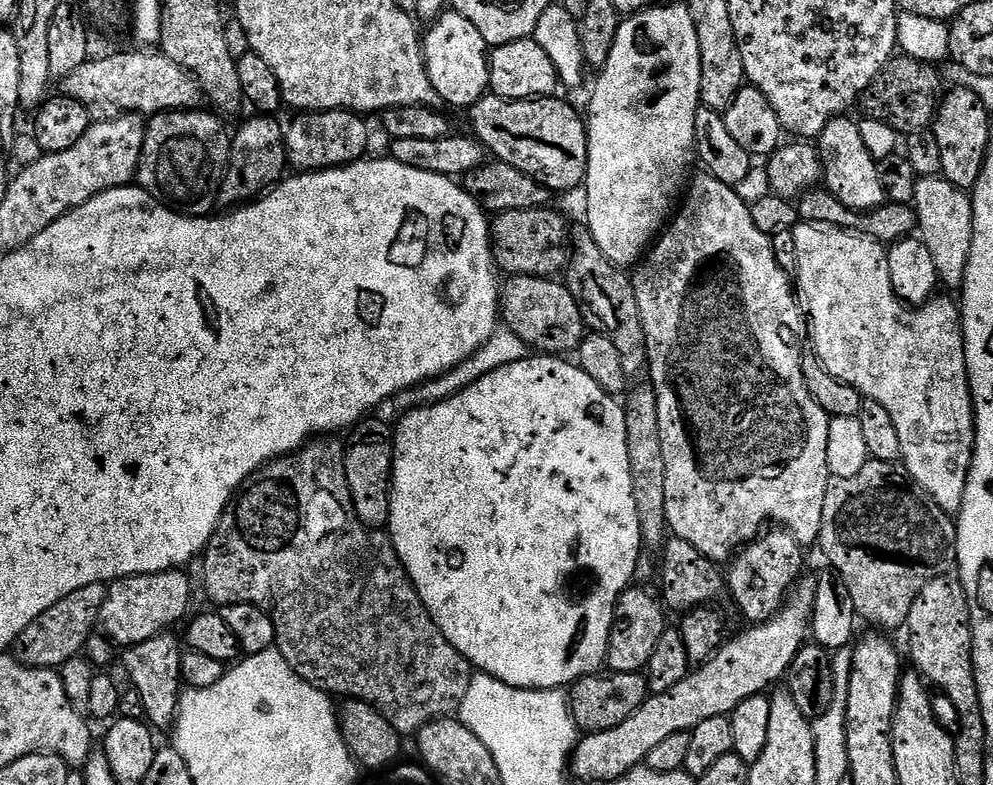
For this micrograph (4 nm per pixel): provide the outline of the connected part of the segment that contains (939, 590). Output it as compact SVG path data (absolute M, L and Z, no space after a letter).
M951 575L932 580L918 594L908 615L906 631L912 639L912 660L915 671L930 684L940 688L975 689L976 675L972 669L972 623L964 587Z

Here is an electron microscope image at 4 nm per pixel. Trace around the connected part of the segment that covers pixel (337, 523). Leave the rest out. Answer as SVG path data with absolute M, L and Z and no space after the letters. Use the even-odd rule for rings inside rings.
M305 446L287 458L276 458L267 466L260 468L254 478L249 479L232 497L224 515L220 517L220 526L211 542L203 553L204 560L204 588L213 600L213 605L253 604L268 613L274 622L276 631L275 647L279 648L283 656L297 669L311 674L329 693L337 697L361 700L377 708L380 713L394 726L394 730L401 734L417 733L431 718L441 715L440 708L447 704L459 705L460 699L466 694L470 686L474 669L447 638L438 630L438 626L430 618L424 608L416 587L408 579L408 573L401 566L396 552L392 549L391 539L371 540L369 529L365 528L356 518L355 512L345 501L348 500L348 483L344 473L344 457L341 449L311 448Z

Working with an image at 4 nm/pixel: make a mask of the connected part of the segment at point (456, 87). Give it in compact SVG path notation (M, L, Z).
M448 10L431 25L432 28L422 40L424 49L424 65L428 71L434 90L440 95L445 105L453 104L456 108L471 109L481 98L489 95L490 46L478 34L478 26L470 22L461 12Z

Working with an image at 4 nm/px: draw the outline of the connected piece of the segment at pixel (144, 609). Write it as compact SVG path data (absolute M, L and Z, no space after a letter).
M167 570L111 581L99 618L99 623L104 624L109 632L107 635L123 646L131 646L159 636L171 629L168 628L171 624L178 623L180 619L183 621L189 615L188 607L192 604L192 584L182 573L180 570Z

